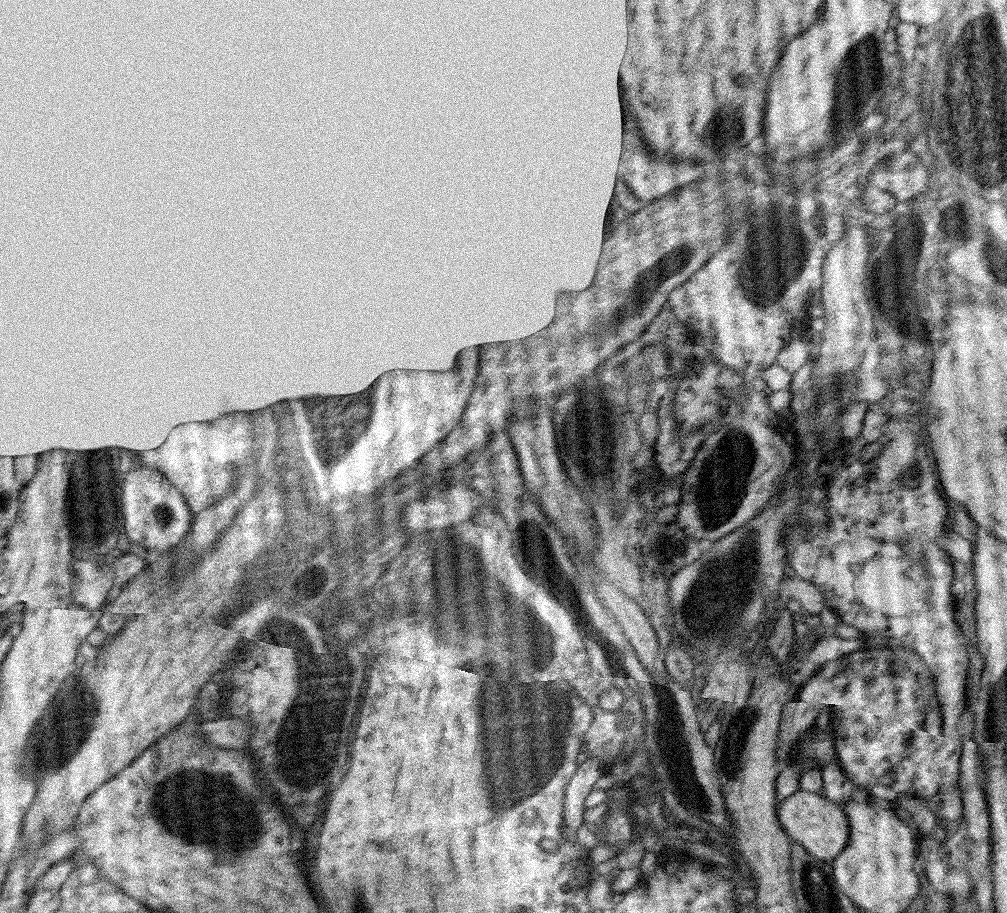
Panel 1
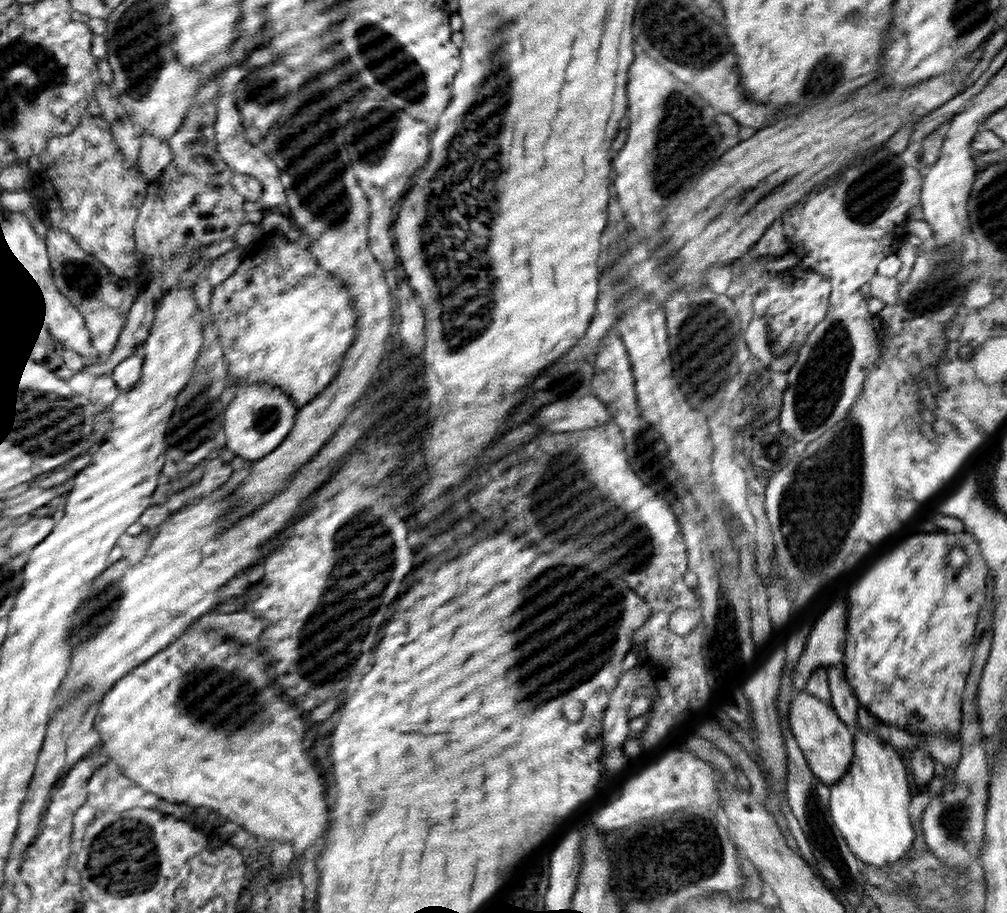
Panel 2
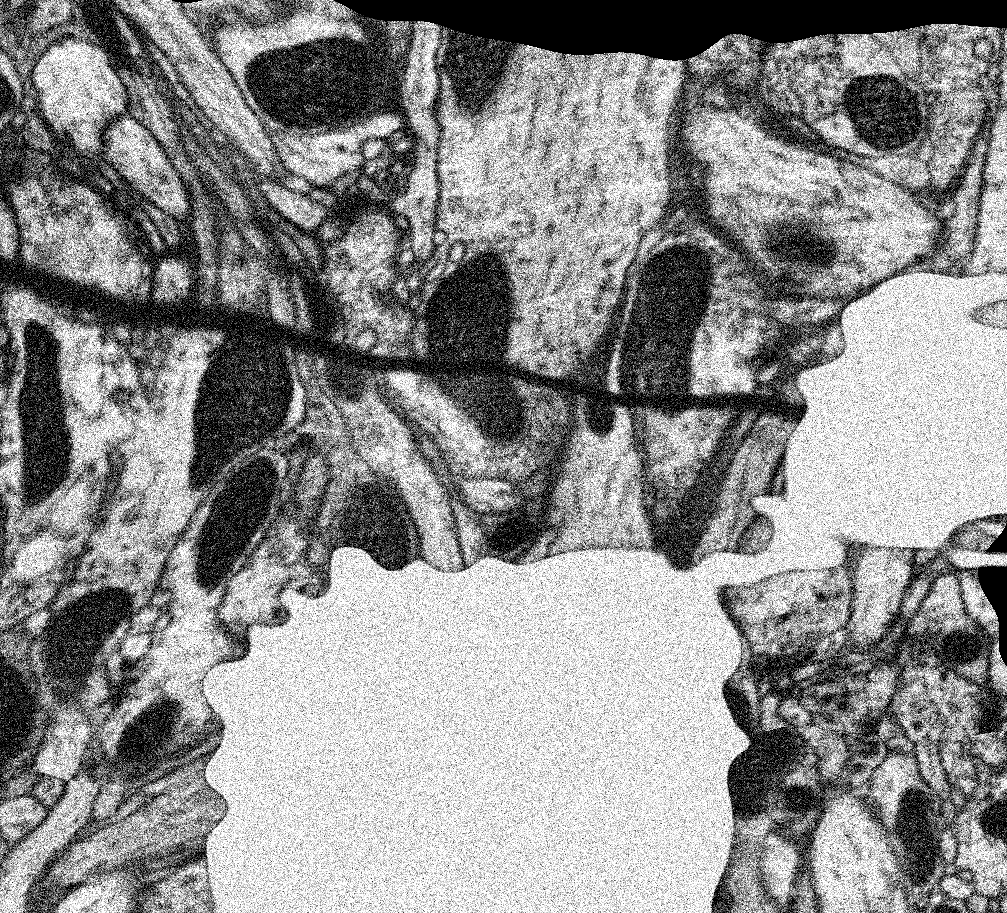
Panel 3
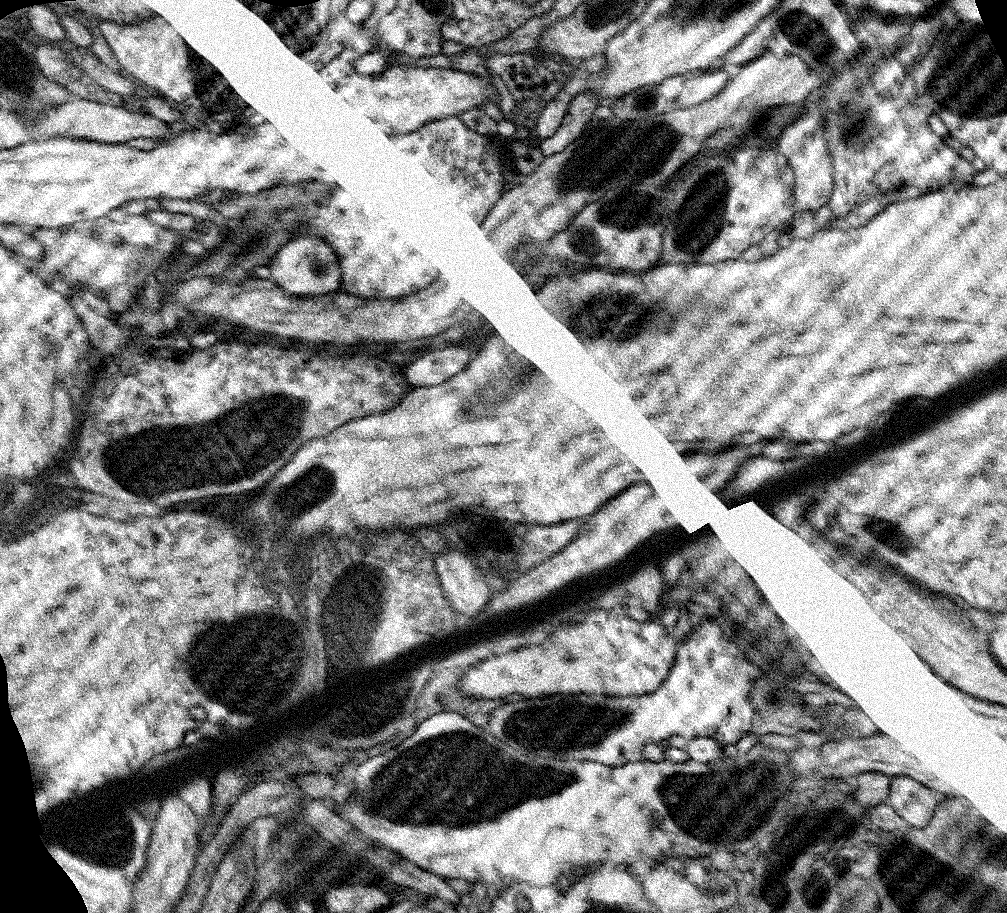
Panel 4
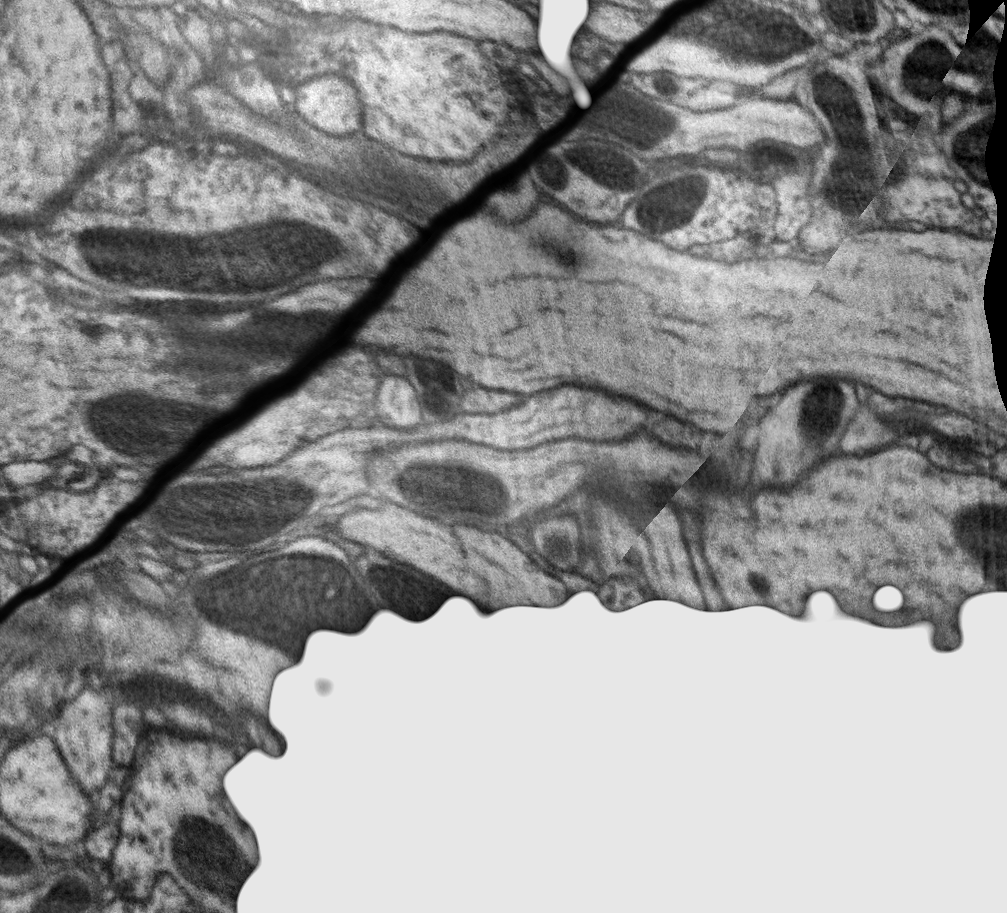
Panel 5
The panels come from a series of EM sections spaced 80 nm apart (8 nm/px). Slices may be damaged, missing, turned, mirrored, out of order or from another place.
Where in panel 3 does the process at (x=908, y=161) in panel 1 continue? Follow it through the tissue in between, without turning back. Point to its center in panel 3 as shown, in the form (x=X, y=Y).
(x=15, y=817)

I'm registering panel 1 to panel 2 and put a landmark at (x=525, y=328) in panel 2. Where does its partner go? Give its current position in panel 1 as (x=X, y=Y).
(x=401, y=427)

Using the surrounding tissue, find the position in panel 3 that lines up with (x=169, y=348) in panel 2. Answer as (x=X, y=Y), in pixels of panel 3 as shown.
(x=888, y=571)

